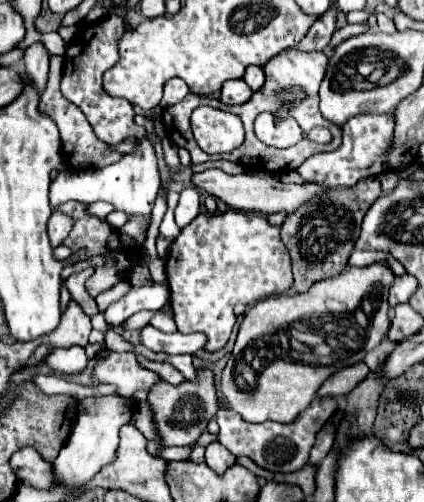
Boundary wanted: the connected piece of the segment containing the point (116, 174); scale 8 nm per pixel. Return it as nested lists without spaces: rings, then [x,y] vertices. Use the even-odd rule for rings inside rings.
[[[161,122],[155,124],[153,136],[147,136],[145,140],[141,140],[139,148],[133,150],[131,154],[125,154],[123,160],[119,160],[117,164],[109,164],[109,166],[97,168],[97,170],[81,170],[81,172],[63,170],[63,172],[59,172],[57,178],[51,182],[51,190],[49,190],[51,206],[55,208],[55,206],[65,204],[69,200],[77,200],[77,202],[83,202],[83,204],[91,204],[91,202],[97,202],[97,200],[111,202],[115,206],[115,210],[121,210],[129,216],[127,224],[119,230],[121,246],[125,246],[129,250],[137,250],[149,240],[149,234],[153,234],[156,248],[159,226],[167,210],[168,194],[168,190],[161,187],[157,158],[155,158],[155,150],[153,150],[153,140],[157,140],[157,138],[163,138],[163,124]],[[149,214],[152,214],[152,216],[147,235],[147,216]]]

